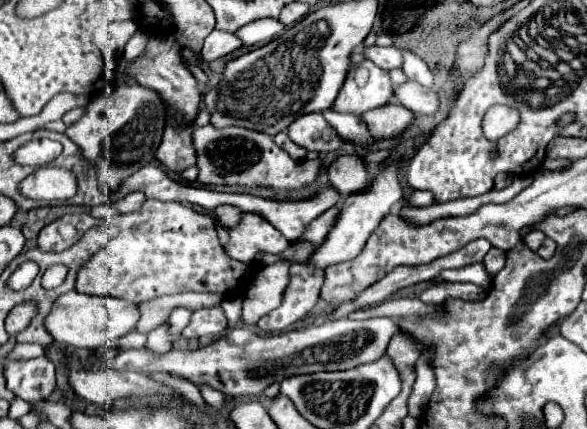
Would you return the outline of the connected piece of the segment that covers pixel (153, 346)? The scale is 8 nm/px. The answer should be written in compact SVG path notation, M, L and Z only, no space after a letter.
M168 323L156 327L156 329L152 329L152 331L148 333L146 349L154 351L154 353L166 353L166 351L172 349L172 337L170 337L170 333L168 333Z

